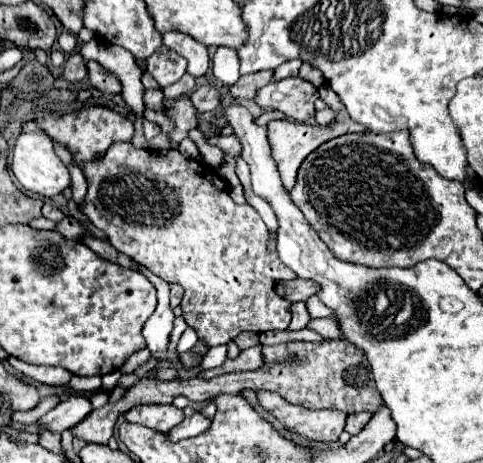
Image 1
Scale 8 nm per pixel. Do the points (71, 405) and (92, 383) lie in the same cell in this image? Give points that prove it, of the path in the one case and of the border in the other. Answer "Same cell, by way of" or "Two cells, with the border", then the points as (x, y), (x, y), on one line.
Two cells, with the border (70, 391), (89, 393)

